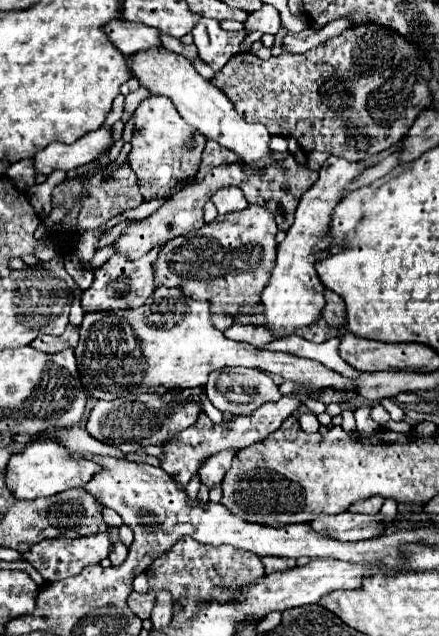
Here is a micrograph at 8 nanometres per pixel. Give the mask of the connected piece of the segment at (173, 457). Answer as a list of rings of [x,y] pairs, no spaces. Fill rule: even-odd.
[[[288,394],[288,396],[282,396],[278,402],[266,402],[262,408],[258,408],[256,412],[252,412],[252,416],[234,416],[230,422],[222,422],[222,424],[212,424],[212,420],[202,412],[202,416],[198,418],[198,424],[182,430],[178,436],[174,436],[174,440],[168,440],[164,444],[164,456],[160,458],[160,468],[174,476],[174,480],[178,482],[180,488],[186,488],[188,480],[198,472],[200,464],[220,452],[220,450],[226,450],[226,448],[236,448],[236,450],[242,450],[254,442],[260,442],[264,440],[270,432],[278,430],[280,424],[292,416],[298,408],[302,406],[302,400],[298,394]]]

